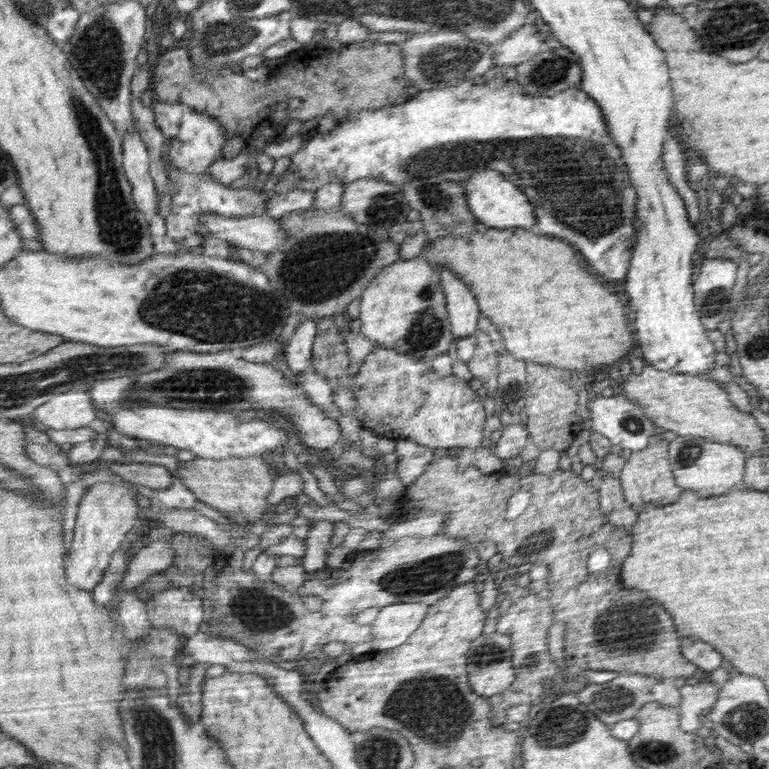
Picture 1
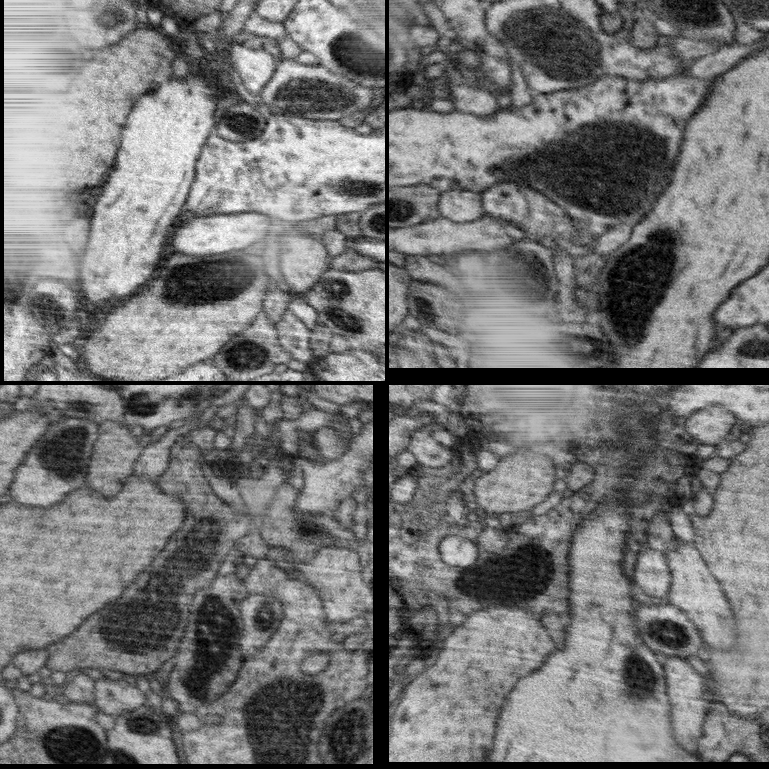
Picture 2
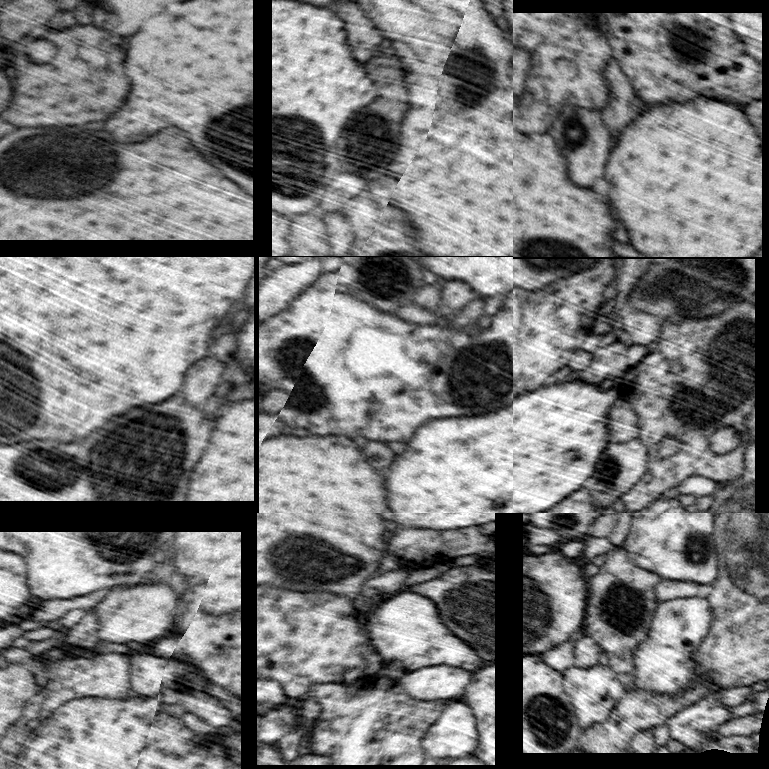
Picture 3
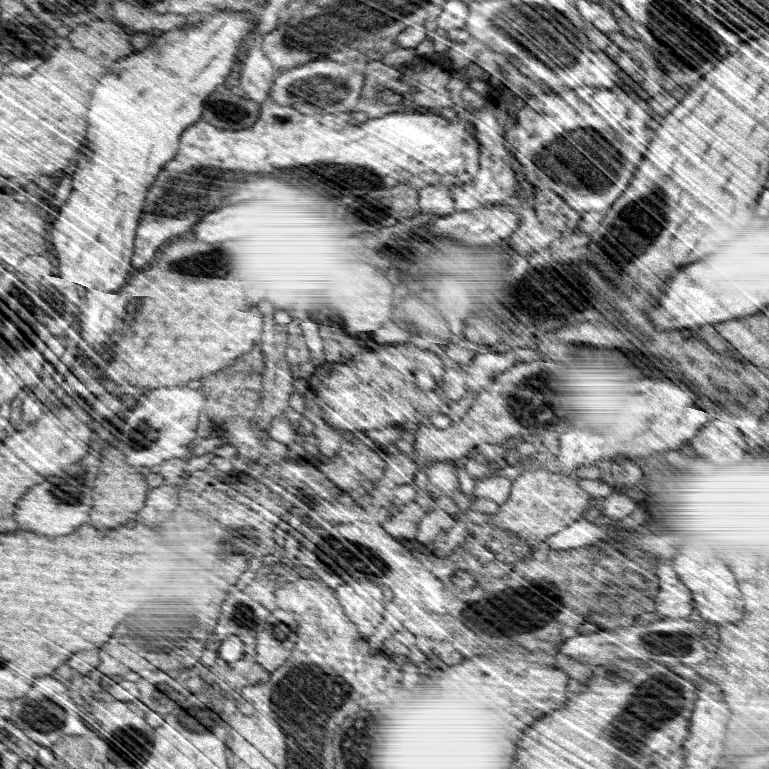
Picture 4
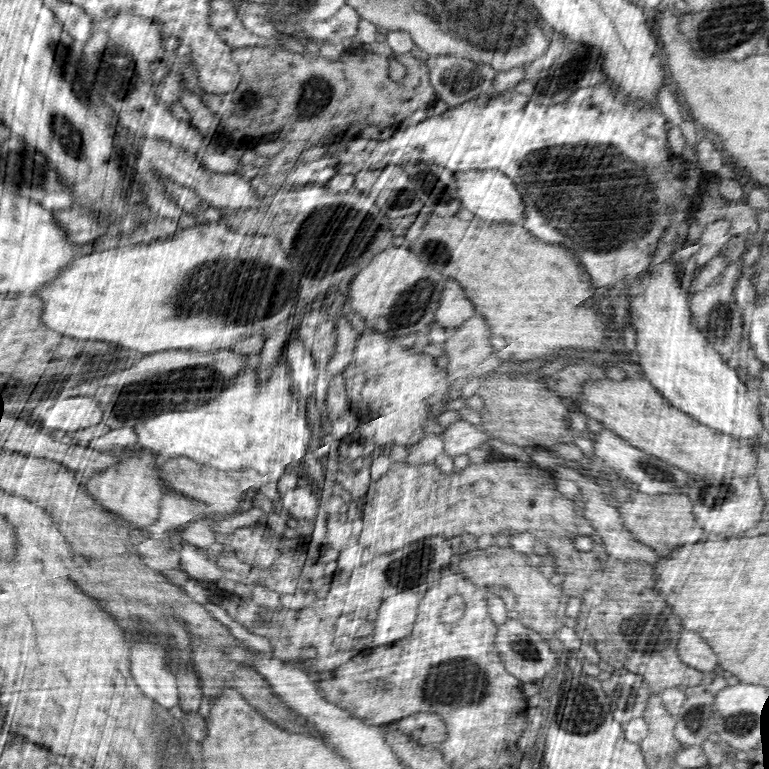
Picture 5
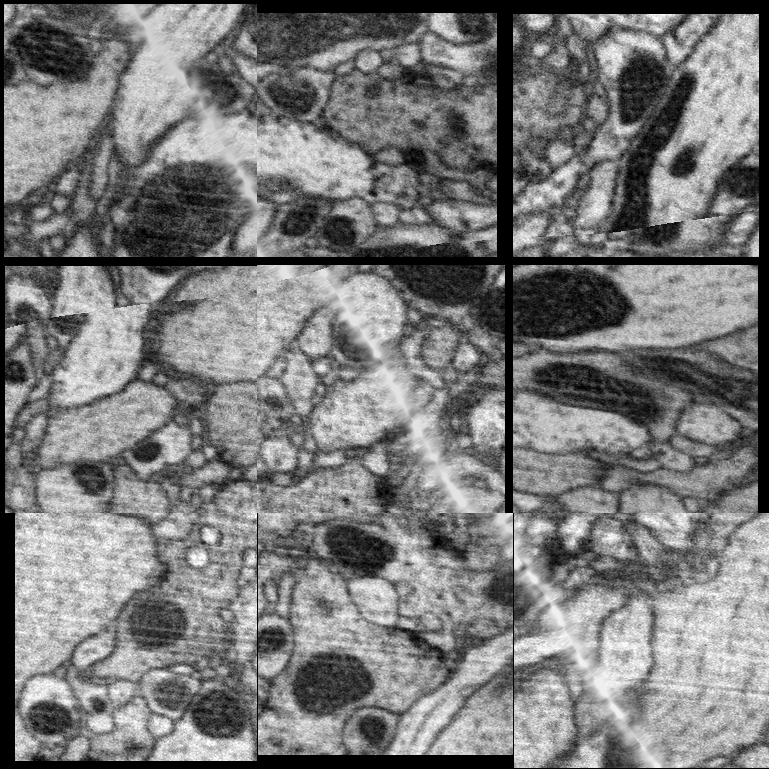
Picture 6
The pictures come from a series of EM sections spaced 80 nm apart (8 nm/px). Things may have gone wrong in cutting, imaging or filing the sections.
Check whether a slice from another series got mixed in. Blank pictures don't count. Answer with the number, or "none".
3

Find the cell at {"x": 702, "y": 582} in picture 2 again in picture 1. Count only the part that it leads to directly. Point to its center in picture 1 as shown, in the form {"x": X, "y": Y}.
{"x": 102, "y": 518}

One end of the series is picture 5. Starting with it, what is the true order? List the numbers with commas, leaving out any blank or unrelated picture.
5, 6, 1, 4, 2

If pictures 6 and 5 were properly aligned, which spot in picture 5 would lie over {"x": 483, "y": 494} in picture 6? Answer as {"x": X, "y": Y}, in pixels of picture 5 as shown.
{"x": 268, "y": 529}

